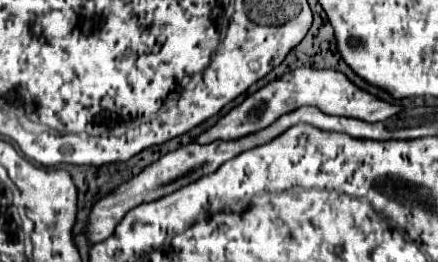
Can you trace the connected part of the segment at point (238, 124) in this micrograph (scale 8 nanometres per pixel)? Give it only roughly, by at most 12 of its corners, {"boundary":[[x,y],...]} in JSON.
{"boundary":[[298,68],[248,94],[194,142],[238,140],[316,106],[382,122],[402,110],[342,72]]}

